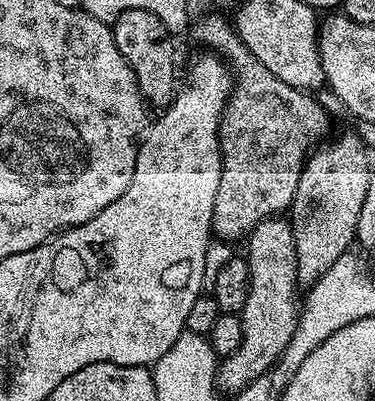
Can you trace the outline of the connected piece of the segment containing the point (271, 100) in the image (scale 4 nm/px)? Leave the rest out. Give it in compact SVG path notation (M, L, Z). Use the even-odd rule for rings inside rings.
M200 17L191 22L190 37L205 50L215 51L224 59L234 74L232 93L220 120L220 158L222 159L222 179L218 179L218 195L214 198L214 219L212 232L221 241L236 243L271 217L281 216L291 210L294 191L298 191L298 179L304 170L308 154L329 136L328 113L315 101L311 92L290 87L282 83L278 75L266 71L262 63L242 43L236 34L235 24L224 17Z

